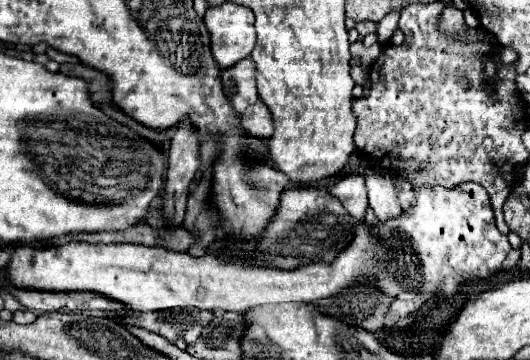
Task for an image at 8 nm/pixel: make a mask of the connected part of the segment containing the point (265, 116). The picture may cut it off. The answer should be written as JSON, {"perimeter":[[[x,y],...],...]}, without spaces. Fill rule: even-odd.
{"perimeter":[[[258,100],[252,108],[248,108],[248,112],[244,112],[240,116],[242,126],[252,134],[252,136],[260,136],[260,138],[268,138],[274,132],[274,120],[272,114],[268,112],[268,108],[262,104],[262,100]]]}

